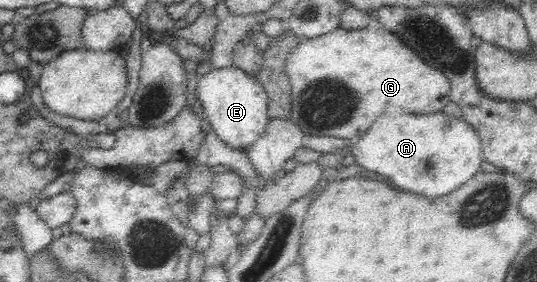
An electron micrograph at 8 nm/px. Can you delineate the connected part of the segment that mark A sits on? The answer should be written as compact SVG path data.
M381 114L373 126L355 139L351 154L355 163L369 172L391 178L391 182L419 196L439 198L469 178L482 171L482 144L477 131L463 118L456 119L443 114L403 114L399 118Z

